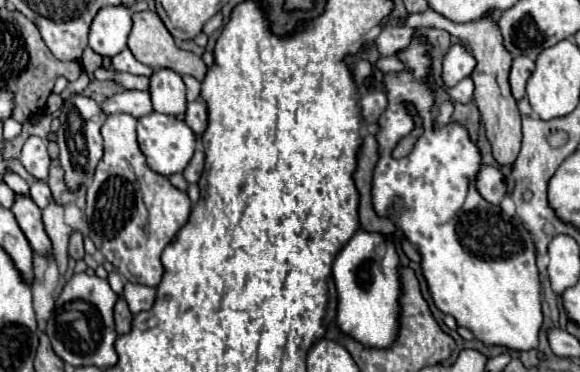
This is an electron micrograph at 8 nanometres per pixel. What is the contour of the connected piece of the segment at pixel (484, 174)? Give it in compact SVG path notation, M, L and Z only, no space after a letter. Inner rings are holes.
M483 165L481 173L477 175L477 191L481 197L493 205L499 205L501 199L507 195L507 183L505 173L497 167Z

